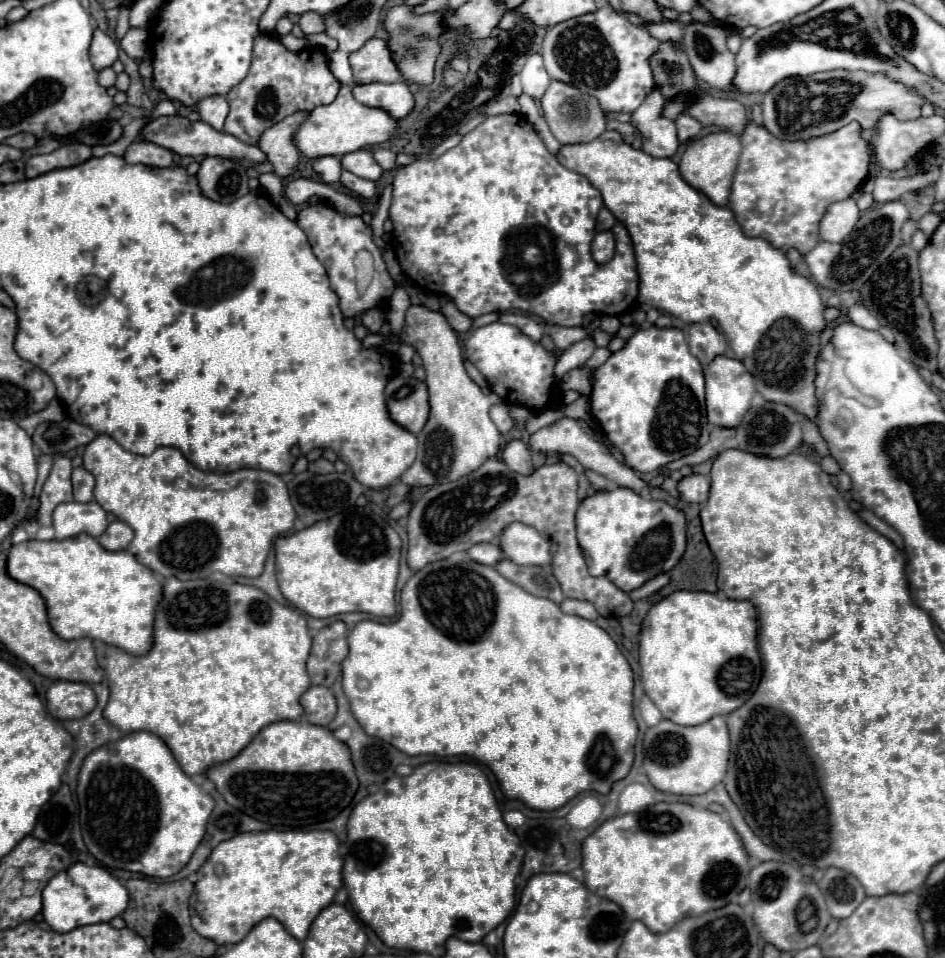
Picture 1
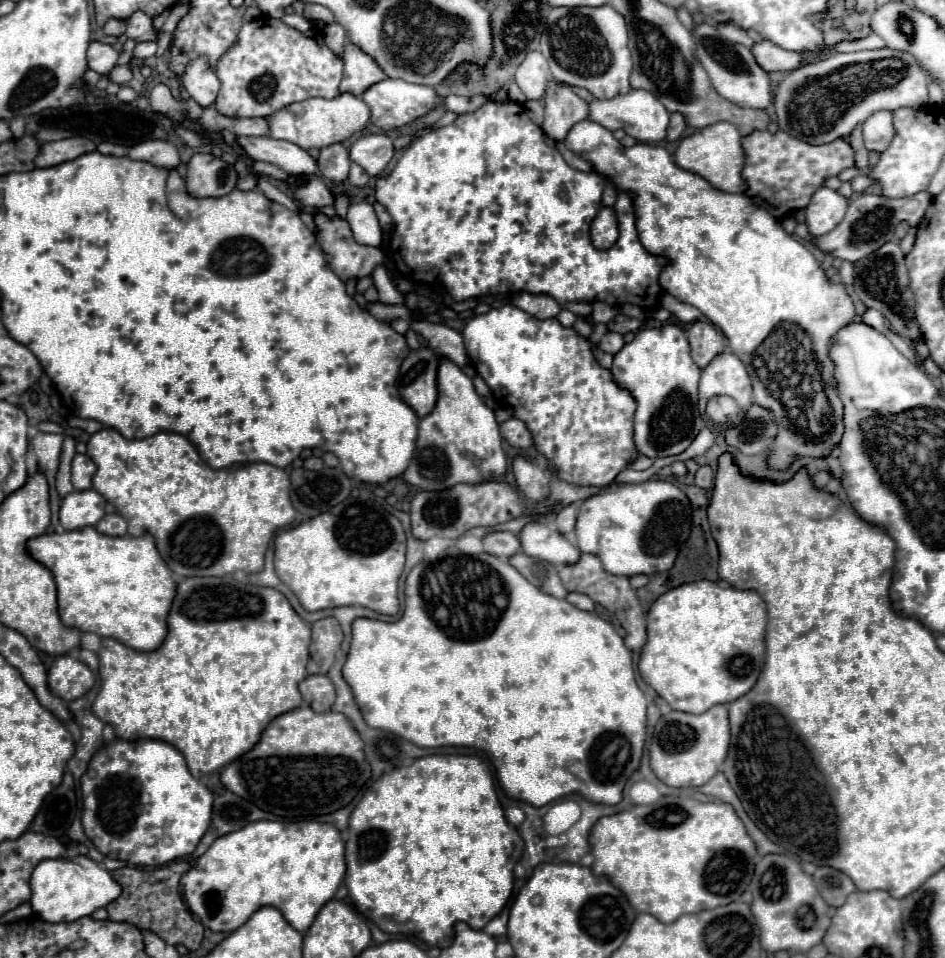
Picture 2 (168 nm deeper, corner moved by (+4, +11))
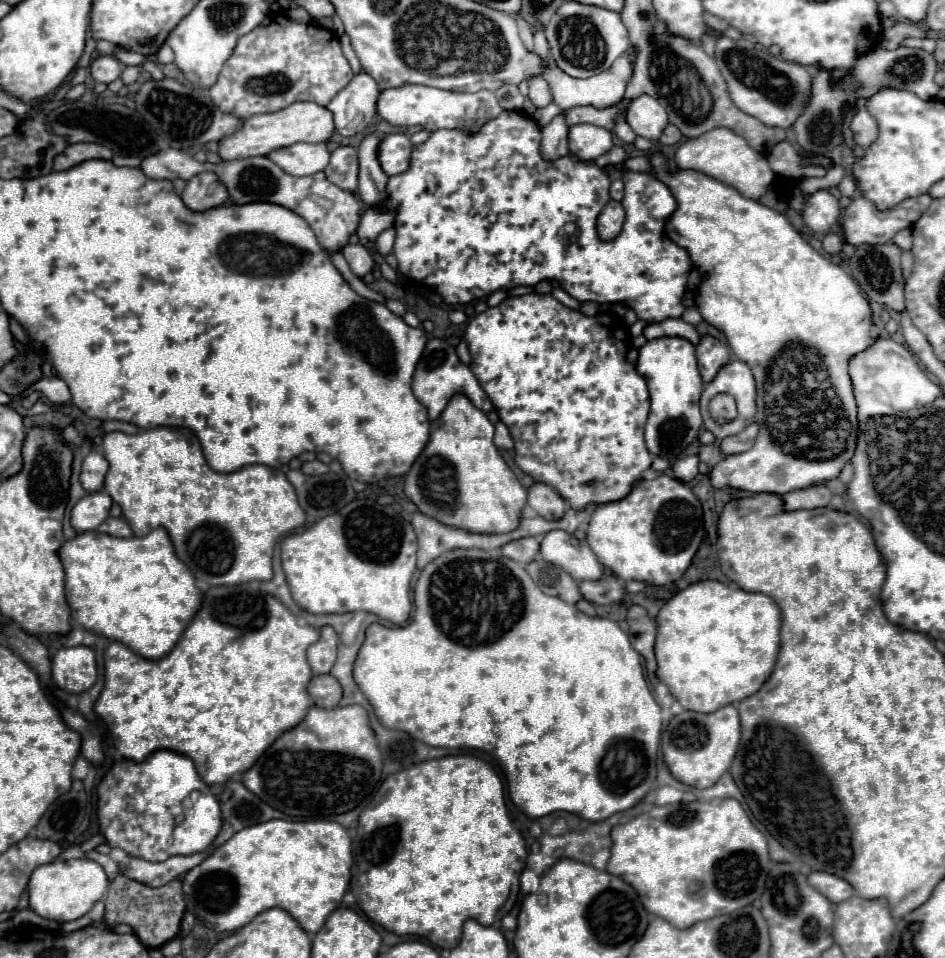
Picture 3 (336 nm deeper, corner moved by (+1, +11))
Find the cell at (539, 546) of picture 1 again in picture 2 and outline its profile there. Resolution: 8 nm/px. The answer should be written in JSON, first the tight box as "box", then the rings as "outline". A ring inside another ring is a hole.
{"box":[519,523,579,567],"outline":[[[527,523],[519,531],[519,541],[525,555],[539,557],[559,567],[565,563],[575,563],[579,557],[579,549],[559,531],[549,529],[545,523]]]}

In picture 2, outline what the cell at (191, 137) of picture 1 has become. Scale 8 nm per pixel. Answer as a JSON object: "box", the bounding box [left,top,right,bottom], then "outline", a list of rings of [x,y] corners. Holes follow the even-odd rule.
{"box":[237,137,317,175],"outline":[[[237,137],[237,143],[251,159],[277,165],[291,175],[313,175],[317,171],[315,159],[289,141],[277,141],[273,137]]]}

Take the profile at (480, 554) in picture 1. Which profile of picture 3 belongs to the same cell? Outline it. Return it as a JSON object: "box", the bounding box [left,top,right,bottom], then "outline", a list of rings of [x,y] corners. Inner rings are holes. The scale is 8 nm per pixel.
{"box":[500,537,542,563],"outline":[[[524,537],[524,539],[504,545],[500,549],[500,553],[518,563],[532,563],[540,553],[540,541],[542,541],[542,537]]]}

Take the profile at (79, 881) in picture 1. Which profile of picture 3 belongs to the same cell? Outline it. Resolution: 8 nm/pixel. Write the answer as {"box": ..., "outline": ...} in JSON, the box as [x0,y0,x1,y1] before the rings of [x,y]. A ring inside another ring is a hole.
{"box":[28,859,108,921],"outline":[[[72,859],[72,861],[54,861],[40,865],[32,871],[28,881],[28,905],[34,913],[54,921],[74,921],[86,915],[96,901],[108,889],[108,877],[104,869],[90,859]]]}

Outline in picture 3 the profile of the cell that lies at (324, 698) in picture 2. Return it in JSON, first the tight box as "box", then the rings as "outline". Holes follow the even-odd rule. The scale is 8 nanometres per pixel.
{"box":[308,675,342,709],"outline":[[[332,675],[312,677],[312,681],[308,683],[308,693],[312,697],[312,703],[318,707],[324,707],[324,709],[338,707],[340,699],[342,699],[342,687]]]}

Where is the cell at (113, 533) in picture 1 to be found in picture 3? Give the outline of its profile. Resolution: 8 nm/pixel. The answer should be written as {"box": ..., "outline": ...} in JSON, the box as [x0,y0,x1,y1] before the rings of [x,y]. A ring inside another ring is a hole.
{"box":[98,517,132,537],"outline":[[[108,517],[100,527],[98,527],[100,533],[106,533],[106,535],[114,535],[114,537],[132,537],[132,529],[130,525],[120,517]]]}

